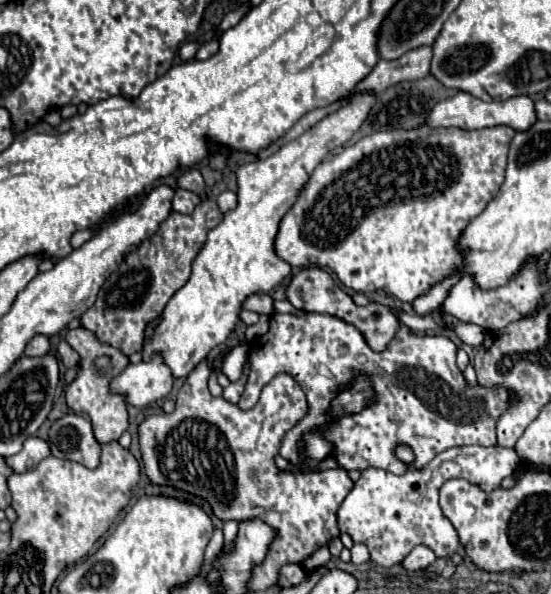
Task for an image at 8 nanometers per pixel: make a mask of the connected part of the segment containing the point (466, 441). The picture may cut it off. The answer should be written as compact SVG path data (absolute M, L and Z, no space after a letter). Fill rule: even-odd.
M273 313L269 331L261 341L251 345L249 351L249 377L241 395L239 407L251 409L263 385L275 375L291 375L303 389L309 409L305 417L283 437L279 455L291 463L299 461L297 443L305 431L315 427L325 429L325 437L335 445L335 457L339 467L351 471L365 471L379 467L395 475L405 473L405 463L395 455L397 445L405 445L415 453L415 467L423 467L437 453L461 445L495 445L495 423L497 417L507 409L509 395L503 389L467 387L461 371L455 363L457 347L445 337L419 337L409 333L405 325L397 331L395 339L385 351L377 353L369 349L365 335L333 317L321 313L305 313L303 317ZM357 373L371 375L375 389L375 403L363 413L343 417L329 423L329 403L337 387L349 383Z

